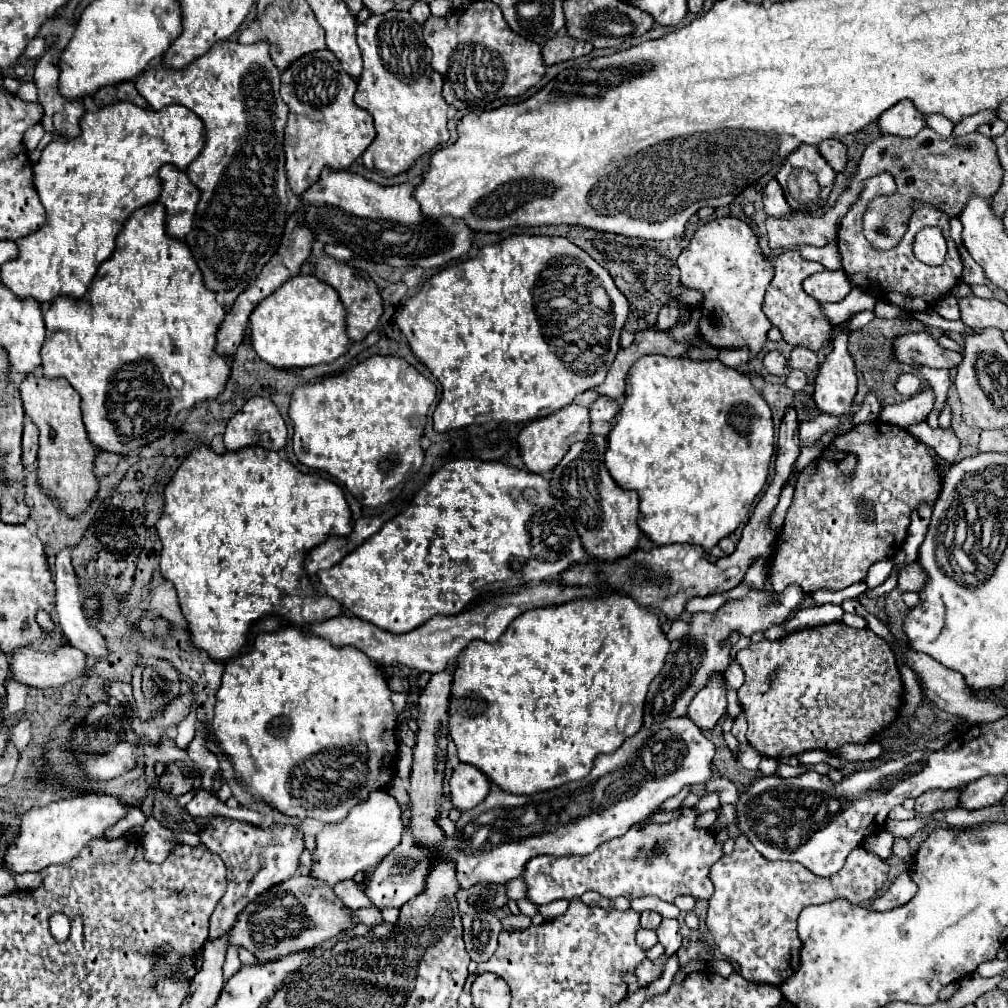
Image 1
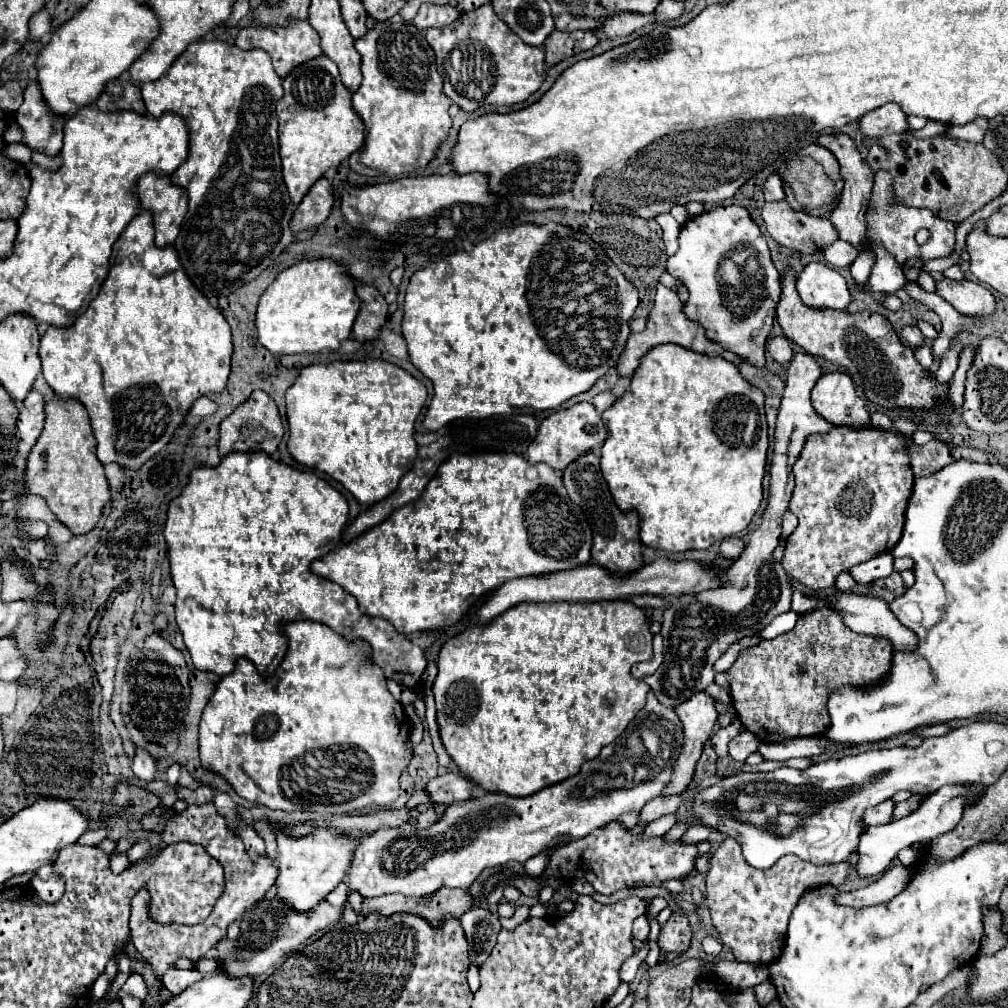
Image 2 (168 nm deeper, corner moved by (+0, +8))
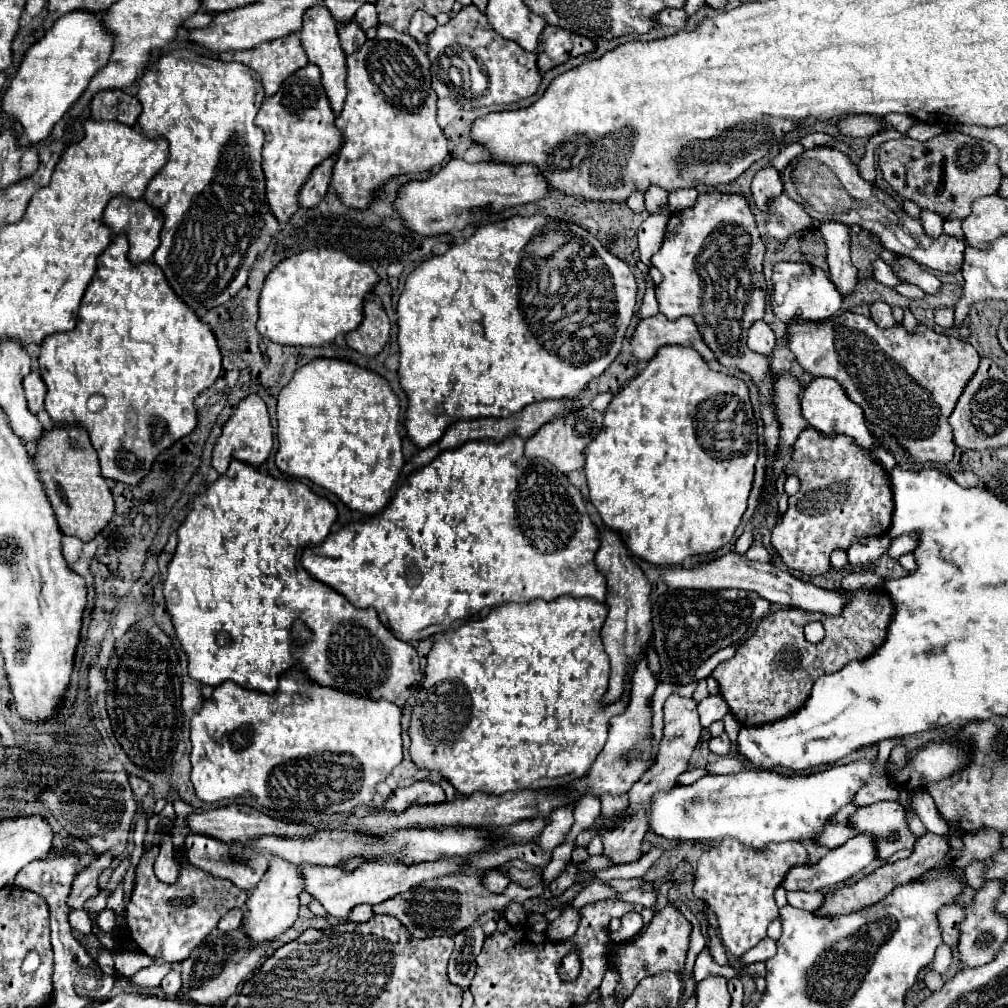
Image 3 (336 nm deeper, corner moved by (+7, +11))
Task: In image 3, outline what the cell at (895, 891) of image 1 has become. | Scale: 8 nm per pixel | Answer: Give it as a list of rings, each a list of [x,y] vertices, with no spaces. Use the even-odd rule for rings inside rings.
[[[788,892],[788,904],[800,910],[816,912],[826,902],[826,892]]]

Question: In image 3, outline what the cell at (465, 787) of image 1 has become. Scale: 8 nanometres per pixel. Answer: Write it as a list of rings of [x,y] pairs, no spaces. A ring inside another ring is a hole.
[[[420,780],[410,786],[396,788],[384,808],[394,810],[394,812],[402,812],[414,804],[438,804],[444,800],[446,800],[446,794],[438,784],[434,784],[430,780]]]

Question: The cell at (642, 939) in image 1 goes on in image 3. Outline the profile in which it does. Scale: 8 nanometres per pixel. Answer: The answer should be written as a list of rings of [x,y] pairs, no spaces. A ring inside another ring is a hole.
[[[636,912],[626,914],[626,916],[622,918],[622,926],[620,926],[620,930],[616,932],[614,942],[622,942],[622,940],[632,938],[640,928],[642,928],[642,916],[636,914]]]

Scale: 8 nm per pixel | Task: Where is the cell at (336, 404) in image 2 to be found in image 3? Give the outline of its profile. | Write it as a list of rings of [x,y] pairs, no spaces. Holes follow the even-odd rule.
[[[314,358],[300,366],[292,380],[282,388],[276,406],[278,416],[278,452],[276,466],[290,476],[308,478],[314,484],[334,492],[348,508],[376,514],[392,498],[392,486],[404,466],[400,434],[400,398],[388,380],[354,362],[334,358]]]

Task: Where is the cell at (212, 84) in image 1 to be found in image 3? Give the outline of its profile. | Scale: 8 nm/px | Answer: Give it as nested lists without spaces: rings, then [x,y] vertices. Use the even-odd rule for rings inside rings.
[[[174,48],[146,68],[138,80],[136,96],[142,104],[138,124],[144,134],[164,136],[170,142],[170,158],[144,194],[164,214],[162,244],[154,252],[152,262],[164,270],[174,292],[202,316],[208,308],[230,300],[246,284],[258,254],[268,248],[280,230],[280,222],[266,200],[266,176],[262,172],[264,132],[254,124],[264,98],[264,86],[260,74],[242,62],[224,62],[188,48]]]

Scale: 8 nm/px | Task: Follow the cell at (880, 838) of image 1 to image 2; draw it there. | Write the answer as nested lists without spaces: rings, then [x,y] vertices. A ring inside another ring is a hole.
[[[945,785],[939,791],[935,791],[933,795],[923,797],[919,807],[911,815],[907,815],[899,821],[889,821],[885,825],[867,827],[861,833],[861,841],[859,841],[859,847],[857,847],[857,857],[859,857],[857,863],[855,863],[857,875],[859,877],[879,875],[889,867],[889,863],[897,857],[897,853],[901,849],[913,845],[917,841],[931,841],[937,835],[943,835],[943,833],[951,831],[961,821],[961,815],[963,815],[963,809],[965,809],[967,801],[971,801],[977,795],[979,795],[977,789],[973,789],[971,785]]]

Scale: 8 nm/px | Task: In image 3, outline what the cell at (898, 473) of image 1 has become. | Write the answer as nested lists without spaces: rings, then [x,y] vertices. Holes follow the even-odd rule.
[[[808,426],[794,444],[792,458],[786,464],[786,476],[796,474],[802,482],[798,494],[790,496],[788,512],[780,518],[772,530],[772,546],[788,568],[800,570],[808,576],[822,576],[830,570],[830,554],[834,550],[848,550],[854,542],[868,536],[884,536],[892,524],[892,484],[890,474],[866,448],[860,448],[850,436],[826,436],[820,430]]]

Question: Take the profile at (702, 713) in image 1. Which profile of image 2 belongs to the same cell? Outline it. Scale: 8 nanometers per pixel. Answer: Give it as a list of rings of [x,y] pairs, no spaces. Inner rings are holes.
[[[697,693],[697,695],[693,695],[691,699],[679,703],[679,705],[675,707],[675,713],[677,713],[677,717],[681,719],[685,739],[683,739],[683,751],[681,751],[681,755],[677,757],[677,763],[673,765],[673,779],[669,779],[669,783],[667,783],[665,791],[661,793],[661,797],[665,797],[665,795],[679,795],[679,793],[683,793],[683,791],[687,789],[687,785],[693,781],[697,761],[699,761],[699,757],[701,757],[701,753],[703,753],[703,747],[705,747],[707,739],[711,739],[713,725],[715,725],[715,721],[717,721],[717,709],[715,709],[715,705],[713,705],[713,697],[709,697],[709,695],[705,695],[705,693]]]

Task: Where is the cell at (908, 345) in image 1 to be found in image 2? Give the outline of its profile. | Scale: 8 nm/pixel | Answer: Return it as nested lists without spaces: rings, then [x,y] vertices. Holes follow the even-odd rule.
[[[909,327],[909,335],[899,335],[899,339],[901,339],[901,343],[905,343],[911,349],[917,349],[919,345],[925,343],[925,337],[921,335],[921,331],[917,327]]]

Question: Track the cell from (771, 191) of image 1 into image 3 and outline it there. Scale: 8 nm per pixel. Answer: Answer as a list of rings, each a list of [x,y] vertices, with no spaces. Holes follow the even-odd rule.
[[[762,168],[752,180],[752,198],[760,210],[766,210],[766,204],[774,200],[774,196],[782,194],[782,180],[776,168]]]

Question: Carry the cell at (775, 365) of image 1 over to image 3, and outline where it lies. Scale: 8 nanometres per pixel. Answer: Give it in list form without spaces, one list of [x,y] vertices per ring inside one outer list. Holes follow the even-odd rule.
[[[758,320],[758,322],[752,324],[752,328],[748,332],[748,348],[752,352],[764,354],[764,356],[770,356],[774,352],[776,336],[764,320]]]

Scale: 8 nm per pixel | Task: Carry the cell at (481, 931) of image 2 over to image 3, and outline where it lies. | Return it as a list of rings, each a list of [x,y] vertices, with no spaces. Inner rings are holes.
[[[472,924],[464,928],[454,936],[454,942],[456,942],[456,948],[450,956],[448,976],[450,976],[450,982],[466,990],[476,974],[476,956],[484,944],[482,924]]]

